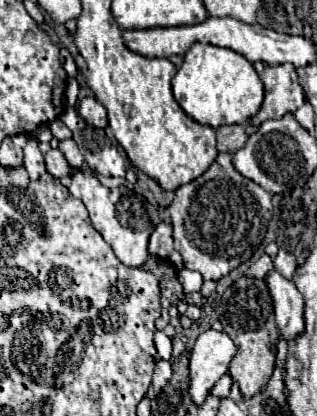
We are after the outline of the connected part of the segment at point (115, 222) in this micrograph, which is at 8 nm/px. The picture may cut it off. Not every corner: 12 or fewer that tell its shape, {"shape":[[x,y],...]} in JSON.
{"shape":[[77,172],[69,192],[125,266],[143,266],[159,222],[133,190]]}

